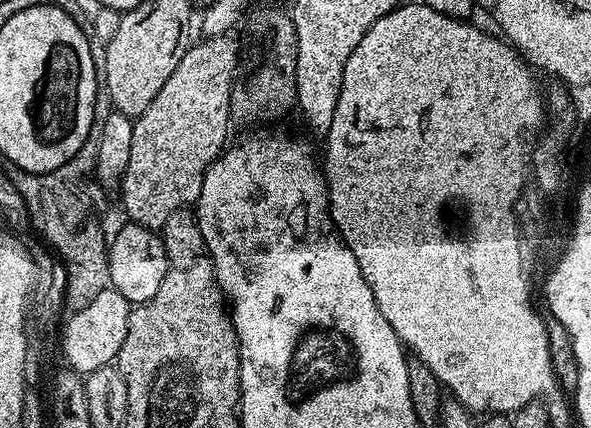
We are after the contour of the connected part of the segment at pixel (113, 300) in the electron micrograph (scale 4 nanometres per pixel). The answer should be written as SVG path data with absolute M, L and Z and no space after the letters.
M108 286L97 294L89 306L72 311L68 320L62 321L61 335L58 337L61 356L63 354L67 359L64 360L66 367L80 374L88 374L110 365L118 357L121 342L125 342L132 307L116 288Z

